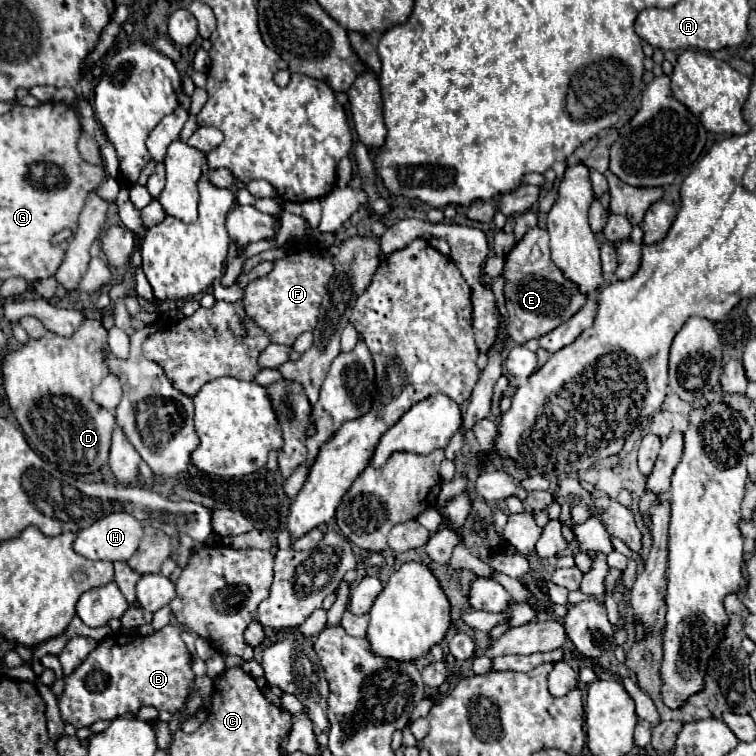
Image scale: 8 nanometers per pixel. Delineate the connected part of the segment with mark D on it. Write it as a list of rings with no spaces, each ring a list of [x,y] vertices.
[[[84,320],[84,324],[76,330],[72,338],[62,338],[52,332],[46,332],[40,340],[30,340],[20,350],[10,352],[4,360],[2,374],[4,374],[4,388],[10,402],[10,408],[22,426],[22,432],[30,440],[30,444],[52,464],[58,464],[60,470],[70,474],[92,474],[98,472],[108,462],[110,452],[110,424],[114,428],[114,416],[94,404],[92,390],[100,380],[108,374],[108,366],[102,354],[102,346],[106,346],[106,328],[98,320]]]

